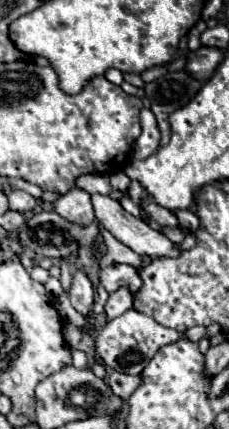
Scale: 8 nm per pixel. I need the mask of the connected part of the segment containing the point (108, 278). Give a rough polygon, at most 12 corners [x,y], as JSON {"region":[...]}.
{"region":[[131,265],[99,269],[107,293],[127,285],[135,295],[141,279]]}

